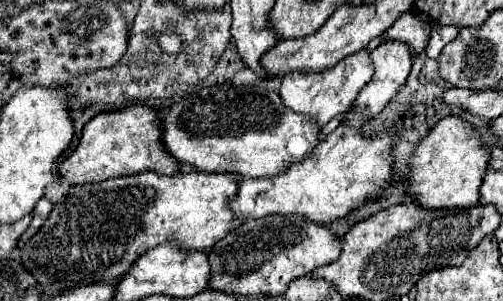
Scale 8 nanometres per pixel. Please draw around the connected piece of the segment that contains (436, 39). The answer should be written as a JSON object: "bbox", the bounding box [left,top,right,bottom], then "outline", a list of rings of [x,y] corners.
{"bbox":[426,23,458,60],"outline":[[[437,23],[434,24],[431,28],[428,46],[426,46],[426,55],[436,60],[436,58],[440,56],[442,48],[444,48],[450,40],[454,40],[456,34],[458,34],[458,28],[454,28],[454,26],[438,26]]]}

